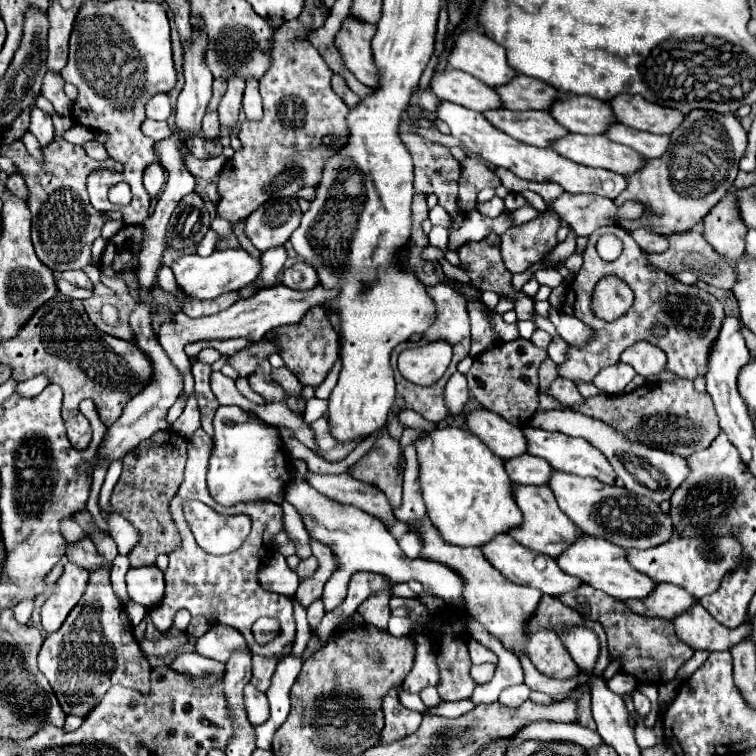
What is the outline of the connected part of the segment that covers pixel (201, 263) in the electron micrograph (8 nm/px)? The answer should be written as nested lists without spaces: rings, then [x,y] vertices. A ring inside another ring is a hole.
[[[218,249],[208,257],[182,255],[172,263],[172,271],[186,295],[192,295],[196,299],[216,299],[222,293],[236,291],[254,283],[262,271],[262,261],[244,249]]]

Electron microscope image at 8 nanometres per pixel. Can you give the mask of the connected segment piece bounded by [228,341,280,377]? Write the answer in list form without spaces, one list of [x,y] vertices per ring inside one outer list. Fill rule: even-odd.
[[[260,341],[260,343],[250,345],[248,349],[232,355],[232,357],[228,359],[228,363],[240,373],[240,377],[250,377],[250,375],[256,371],[258,363],[260,363],[262,359],[268,359],[268,355],[272,355],[272,353],[280,353],[280,347],[276,347],[274,343]]]

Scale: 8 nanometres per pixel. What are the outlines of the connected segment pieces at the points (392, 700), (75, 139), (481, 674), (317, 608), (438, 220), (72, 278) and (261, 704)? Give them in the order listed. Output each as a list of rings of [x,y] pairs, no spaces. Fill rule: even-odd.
[[[392,687],[386,697],[384,697],[384,715],[386,715],[386,725],[382,731],[382,739],[380,741],[392,741],[392,739],[402,739],[412,735],[420,723],[422,723],[422,715],[416,711],[406,709],[400,699],[398,699],[400,689]]]
[[[72,125],[72,127],[62,135],[62,139],[66,139],[66,141],[72,143],[72,145],[84,145],[86,141],[92,141],[92,139],[94,139],[94,133],[88,131],[86,127]]]
[[[484,663],[480,665],[472,665],[470,668],[470,675],[478,685],[482,683],[490,682],[492,675],[494,675],[496,669],[496,664]]]
[[[316,599],[310,607],[308,607],[308,621],[310,621],[310,625],[312,627],[316,627],[316,623],[324,617],[324,605],[322,605],[322,601],[320,599]]]
[[[440,205],[430,209],[430,221],[432,221],[432,225],[440,225],[440,227],[446,227],[446,229],[452,227],[450,213],[444,207],[440,207]]]
[[[64,271],[60,273],[60,277],[64,281],[70,281],[76,287],[84,287],[84,289],[92,289],[92,281],[88,279],[88,275],[84,271]]]
[[[252,683],[246,685],[244,689],[244,709],[248,715],[248,721],[256,727],[262,725],[268,715],[270,715],[270,707],[268,707],[268,699],[264,693],[260,693]]]

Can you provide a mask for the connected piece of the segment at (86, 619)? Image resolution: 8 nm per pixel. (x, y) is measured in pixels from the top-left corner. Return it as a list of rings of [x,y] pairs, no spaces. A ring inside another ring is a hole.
[[[108,567],[90,573],[86,593],[64,627],[44,639],[38,667],[68,715],[88,715],[114,683],[132,683],[132,689],[148,691],[152,667],[140,651],[124,605],[112,591]]]

